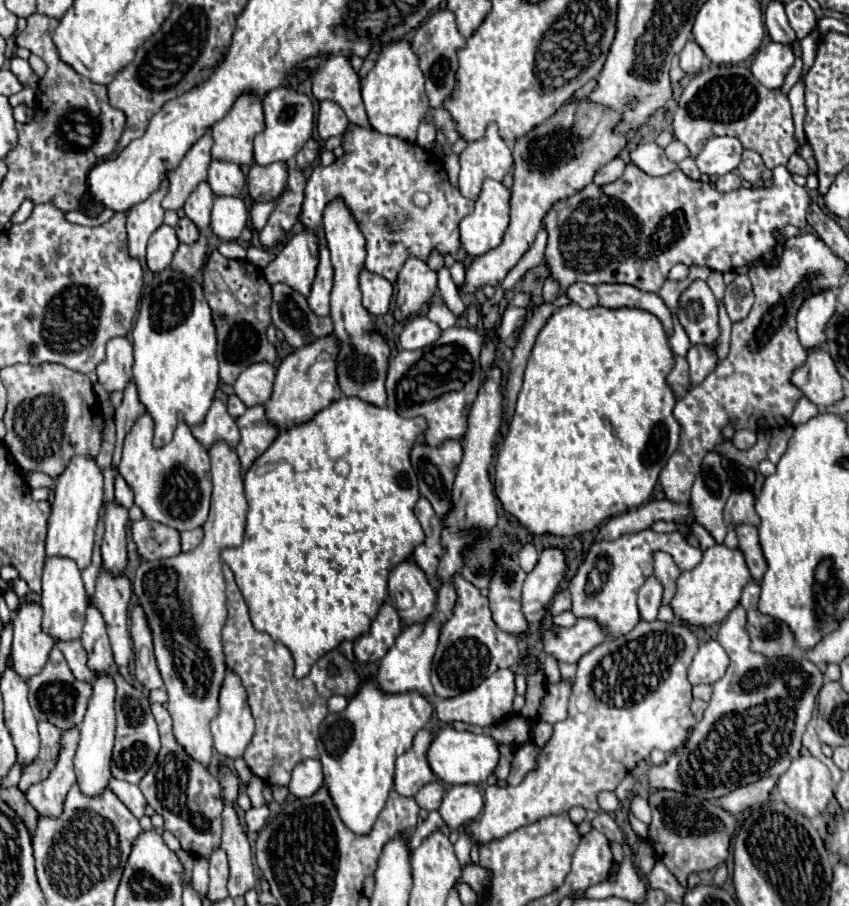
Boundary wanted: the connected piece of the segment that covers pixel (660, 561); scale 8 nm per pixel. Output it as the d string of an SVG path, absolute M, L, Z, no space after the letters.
M653 552L653 566L655 566L655 576L663 586L663 604L669 604L669 600L675 594L675 580L679 578L681 570L679 566L673 562L673 558L667 552Z

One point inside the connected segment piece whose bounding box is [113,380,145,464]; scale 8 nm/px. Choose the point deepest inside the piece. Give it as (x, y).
(130, 409)

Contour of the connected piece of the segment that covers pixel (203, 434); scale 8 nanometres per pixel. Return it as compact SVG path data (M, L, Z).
M219 398L213 400L205 420L201 424L195 424L191 432L205 448L211 448L219 440L225 440L231 446L237 446L239 442L239 428L235 424L235 418L227 412L227 406Z

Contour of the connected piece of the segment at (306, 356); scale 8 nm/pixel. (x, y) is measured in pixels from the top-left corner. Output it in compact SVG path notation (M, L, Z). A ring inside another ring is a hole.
M333 334L321 336L321 340L315 340L313 344L305 344L305 348L297 348L291 354L287 354L277 368L277 378L273 386L273 394L267 400L267 418L277 424L279 428L289 428L301 422L311 420L319 410L329 406L331 400L323 400L317 394L317 386L321 382L331 382L335 386L335 398L341 398L341 390L337 384L337 370L335 370L335 360L337 360L339 344Z

